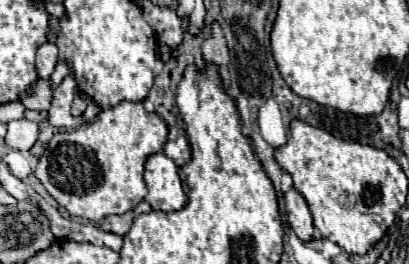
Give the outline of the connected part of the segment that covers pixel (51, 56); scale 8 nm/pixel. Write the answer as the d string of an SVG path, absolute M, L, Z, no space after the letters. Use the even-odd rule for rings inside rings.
M46 42L44 46L38 48L36 54L36 66L38 66L38 74L40 78L48 78L54 72L54 66L58 62L58 48L50 42Z

